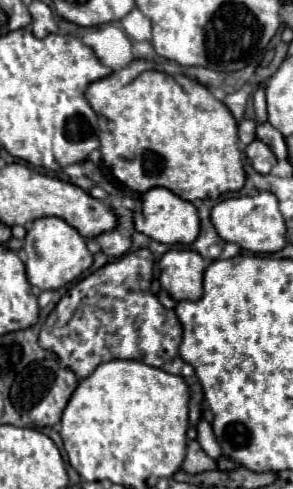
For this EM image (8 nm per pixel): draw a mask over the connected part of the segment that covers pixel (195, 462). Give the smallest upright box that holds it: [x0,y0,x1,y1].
[182,441,216,473]

